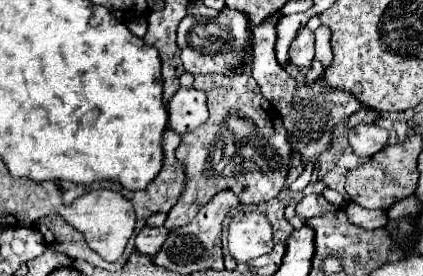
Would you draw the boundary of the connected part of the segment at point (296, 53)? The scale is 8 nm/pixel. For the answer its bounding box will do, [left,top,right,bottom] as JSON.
[289,28,315,68]

